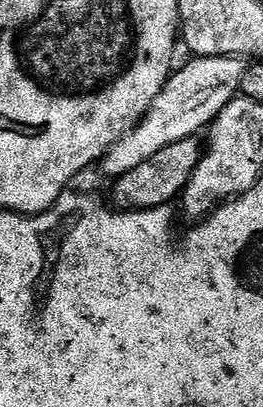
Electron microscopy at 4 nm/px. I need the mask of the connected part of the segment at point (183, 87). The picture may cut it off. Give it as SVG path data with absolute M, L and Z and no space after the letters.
M192 56L187 60L189 62L181 70L179 67L169 78L144 119L129 134L124 134L111 150L104 153L102 167L109 174L109 179L118 179L133 168L138 168L138 164L143 164L150 160L150 156L162 152L166 144L178 144L178 140L195 138L201 132L207 131L222 112L222 108L226 108L226 104L233 102L240 94L242 76L246 69L245 59Z

